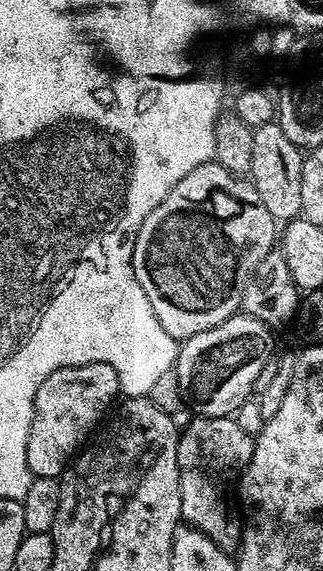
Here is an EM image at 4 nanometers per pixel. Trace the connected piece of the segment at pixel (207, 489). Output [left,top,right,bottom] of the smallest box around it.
[178,417,253,552]

